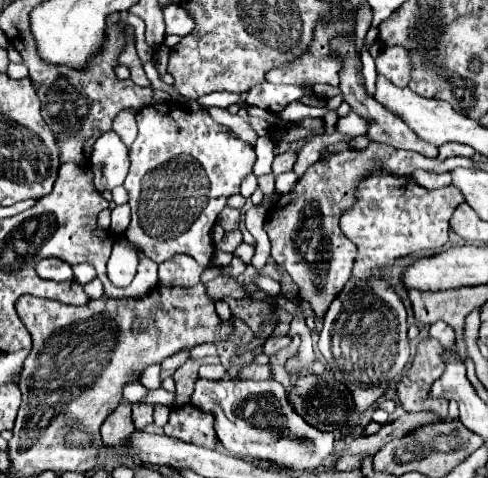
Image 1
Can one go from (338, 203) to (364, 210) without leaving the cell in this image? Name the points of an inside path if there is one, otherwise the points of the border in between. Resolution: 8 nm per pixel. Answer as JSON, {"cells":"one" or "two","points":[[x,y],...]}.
{"cells":"two","points":[[358,249],[355,243],[341,231],[340,220],[345,211],[352,209],[353,205],[357,204],[357,187],[370,174],[376,173]]}

